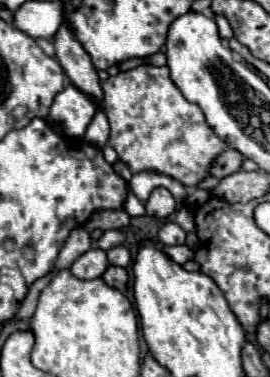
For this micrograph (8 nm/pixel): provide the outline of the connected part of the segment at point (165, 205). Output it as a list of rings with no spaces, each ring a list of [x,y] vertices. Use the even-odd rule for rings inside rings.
[[[155,188],[145,204],[145,210],[149,216],[155,218],[167,218],[177,210],[177,202],[171,196],[171,192],[167,188]]]

